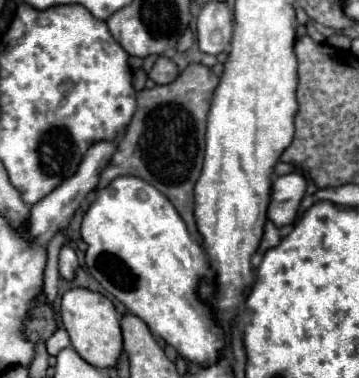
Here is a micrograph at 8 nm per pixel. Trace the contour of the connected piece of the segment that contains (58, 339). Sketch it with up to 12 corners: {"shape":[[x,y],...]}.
{"shape":[[59,328],[47,342],[49,356],[57,356],[67,348],[69,336]]}

